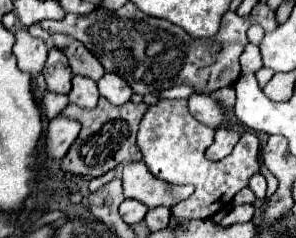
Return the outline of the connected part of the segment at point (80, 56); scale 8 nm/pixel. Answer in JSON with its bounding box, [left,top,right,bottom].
[49,34,105,82]

